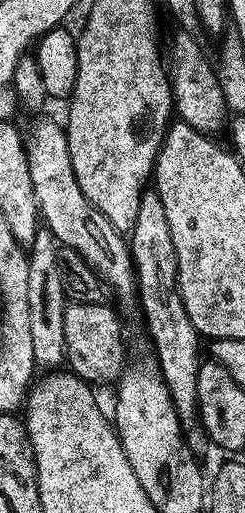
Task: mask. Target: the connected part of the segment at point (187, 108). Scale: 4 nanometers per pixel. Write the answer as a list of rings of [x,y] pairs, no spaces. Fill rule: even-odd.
[[[181,30],[175,31],[174,41],[168,48],[168,75],[170,92],[174,96],[173,111],[181,123],[195,128],[203,134],[218,134],[227,127],[228,109],[226,107],[224,90],[221,88],[219,73],[215,65],[210,65],[208,57],[202,53],[195,37]]]

